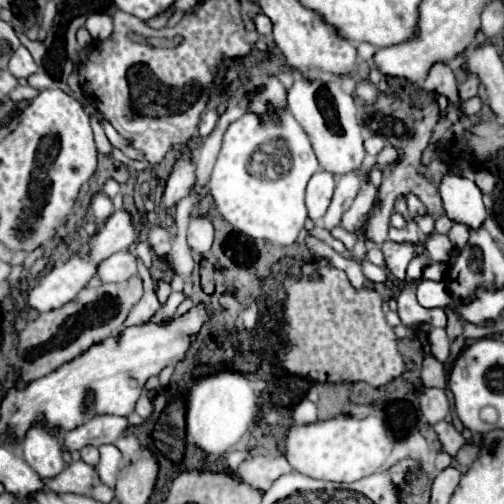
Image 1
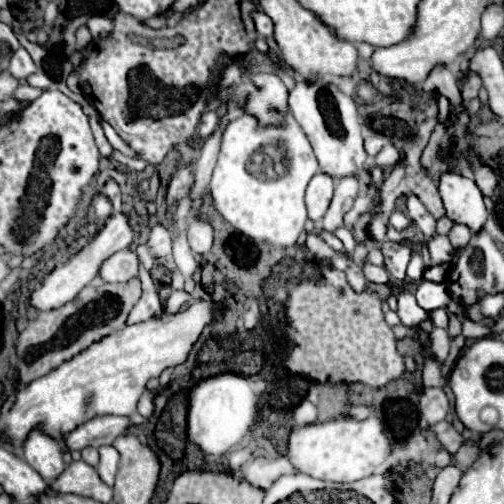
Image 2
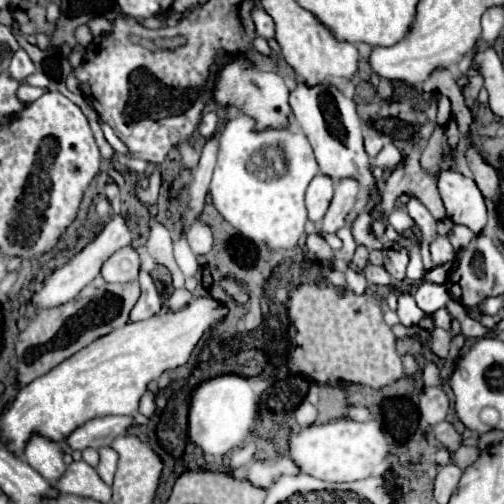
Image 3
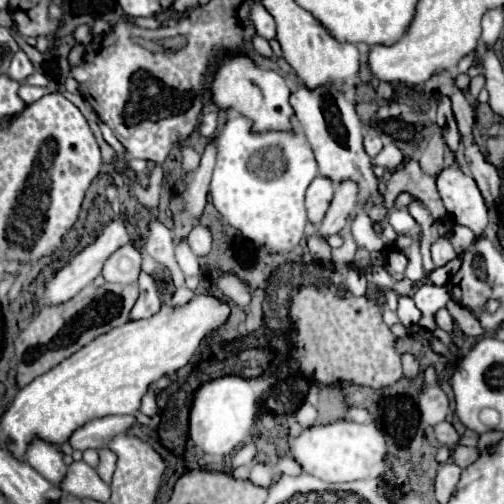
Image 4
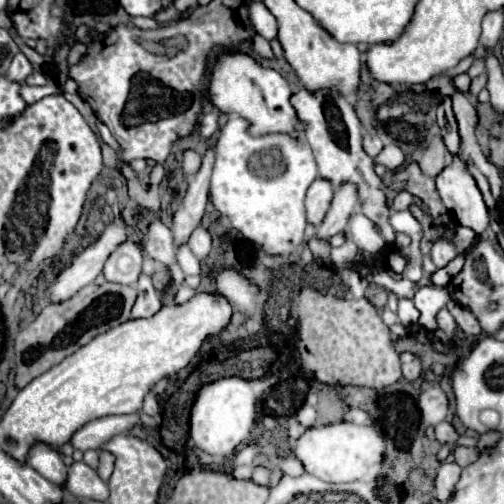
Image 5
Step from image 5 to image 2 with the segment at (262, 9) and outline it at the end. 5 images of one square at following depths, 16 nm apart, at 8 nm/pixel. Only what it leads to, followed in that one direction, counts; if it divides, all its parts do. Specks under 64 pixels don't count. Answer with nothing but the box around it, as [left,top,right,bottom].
[256,10,272,36]

